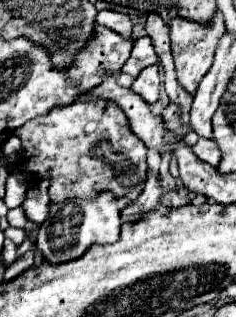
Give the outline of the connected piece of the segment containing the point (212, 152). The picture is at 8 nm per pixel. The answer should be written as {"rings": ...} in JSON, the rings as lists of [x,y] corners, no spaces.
{"rings":[[[200,138],[198,140],[198,144],[192,148],[192,152],[202,160],[202,162],[208,162],[208,164],[212,164],[212,166],[218,166],[220,164],[220,148],[218,148],[218,144],[214,142],[214,140],[204,140],[204,138]]]}

